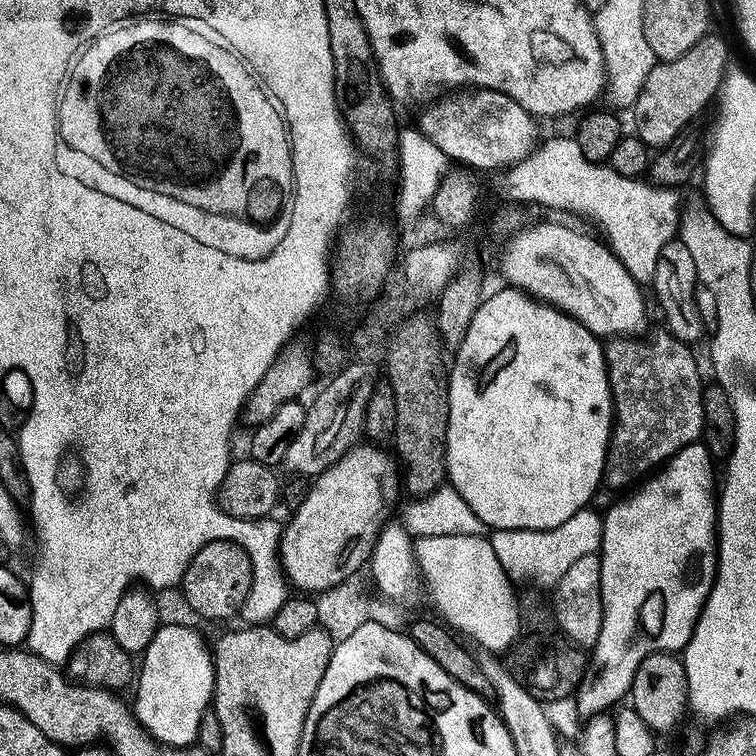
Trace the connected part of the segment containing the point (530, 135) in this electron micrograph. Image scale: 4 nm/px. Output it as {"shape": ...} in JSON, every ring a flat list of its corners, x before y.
{"shape":[[489,88,460,90,445,96,448,96,445,100,437,99,432,102,437,104,427,105,429,108,421,114,418,128,438,150,448,155,449,161,461,160,459,163,469,169,492,172,495,168,507,170,536,151,541,139,536,129,537,117,518,106,514,98]]}

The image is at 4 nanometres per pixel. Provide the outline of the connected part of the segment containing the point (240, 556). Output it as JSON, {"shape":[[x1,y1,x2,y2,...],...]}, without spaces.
{"shape":[[215,540,198,550,184,572,184,600,200,616,208,620,228,620,239,613,246,594,250,594,252,567,250,558,239,544]]}

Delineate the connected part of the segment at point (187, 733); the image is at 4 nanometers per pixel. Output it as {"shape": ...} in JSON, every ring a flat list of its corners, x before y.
{"shape":[[161,623,160,627,156,629,154,638,150,638,150,646,146,646,139,657,138,671,134,676,134,689,136,688,134,711,136,721,159,744,167,744,169,748,186,748,197,743,199,724,202,722,204,712,210,708,212,702,213,655,213,649,204,641,203,634,195,632,188,624]]}

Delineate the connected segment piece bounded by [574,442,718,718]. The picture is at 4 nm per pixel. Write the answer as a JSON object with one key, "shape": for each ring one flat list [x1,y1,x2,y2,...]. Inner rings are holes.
{"shape":[[697,442,682,446,682,450,673,454,659,471,632,490,637,492,629,491,625,500,617,499,603,513,604,529,598,553,604,606,602,630,598,634,598,642,590,649,590,667,574,693,576,708,584,718,593,718,615,709,621,703,619,700,631,693,634,674,638,666,642,666,642,658,652,652,676,654,690,642,716,580,718,476,712,473,712,463,714,457,707,444]]}

